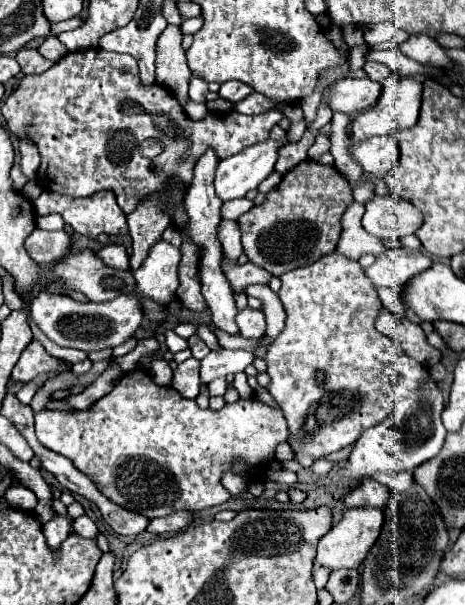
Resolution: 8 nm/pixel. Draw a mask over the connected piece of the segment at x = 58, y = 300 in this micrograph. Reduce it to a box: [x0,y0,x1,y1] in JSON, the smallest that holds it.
[35,292,141,352]

